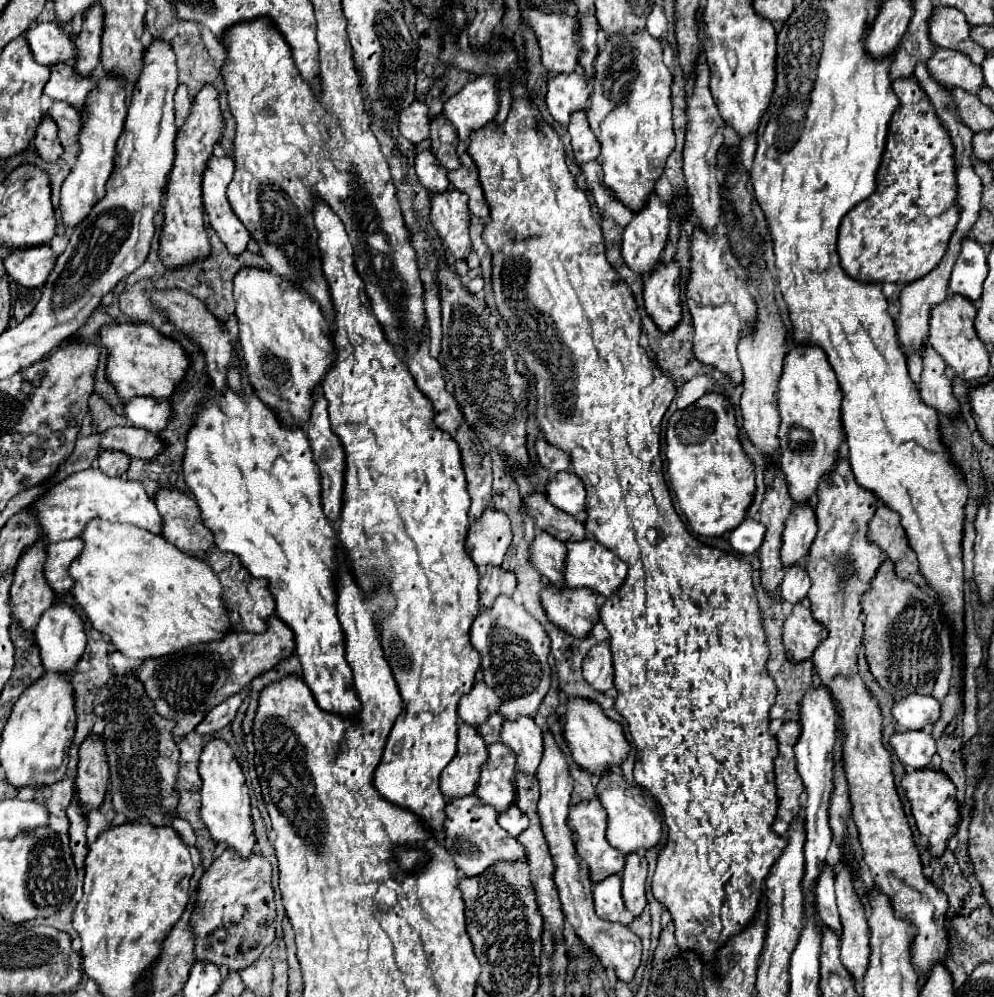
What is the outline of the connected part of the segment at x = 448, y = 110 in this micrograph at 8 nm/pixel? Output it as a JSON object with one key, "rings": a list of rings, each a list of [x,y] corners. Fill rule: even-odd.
{"rings":[[[492,77],[470,79],[464,89],[444,103],[442,115],[454,125],[458,133],[458,155],[468,147],[470,133],[484,127],[494,119],[498,111],[498,91]]]}

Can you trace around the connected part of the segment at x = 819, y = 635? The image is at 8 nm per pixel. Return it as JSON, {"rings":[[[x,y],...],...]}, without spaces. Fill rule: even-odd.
{"rings":[[[808,603],[794,605],[792,613],[784,621],[784,645],[788,651],[788,659],[804,661],[810,659],[814,649],[828,637],[828,629],[820,625],[812,613]]]}

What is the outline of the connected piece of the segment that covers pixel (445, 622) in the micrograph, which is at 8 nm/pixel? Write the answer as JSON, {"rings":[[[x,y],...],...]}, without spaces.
{"rings":[[[318,197],[314,199],[312,215],[318,231],[322,271],[334,307],[332,339],[336,357],[322,379],[322,393],[328,401],[332,431],[340,439],[346,455],[338,539],[356,569],[358,583],[364,583],[368,589],[368,583],[382,573],[390,579],[396,595],[396,609],[384,619],[380,635],[384,655],[400,687],[404,709],[388,735],[382,761],[374,771],[374,787],[386,801],[420,817],[434,839],[438,839],[444,831],[446,817],[446,799],[440,791],[438,777],[456,755],[458,699],[472,689],[480,667],[480,655],[470,643],[470,627],[480,613],[480,575],[464,549],[470,507],[466,477],[456,441],[436,427],[432,401],[420,393],[406,363],[400,359],[396,347],[388,343],[382,325],[372,313],[370,301],[364,293],[364,281],[356,273],[354,249],[348,243],[340,217],[324,201],[318,201]]]}

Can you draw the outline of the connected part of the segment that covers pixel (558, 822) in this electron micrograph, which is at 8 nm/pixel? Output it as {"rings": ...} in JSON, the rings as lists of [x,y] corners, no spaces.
{"rings":[[[544,731],[544,757],[542,757],[542,763],[540,763],[538,771],[536,771],[536,779],[540,783],[538,815],[540,815],[540,821],[542,821],[546,841],[550,845],[550,855],[552,855],[554,865],[556,865],[554,881],[556,881],[556,887],[558,887],[558,893],[560,893],[564,917],[574,927],[574,931],[584,941],[584,945],[598,955],[598,959],[602,961],[604,967],[614,965],[616,977],[622,979],[622,981],[630,981],[634,977],[634,971],[640,965],[642,943],[628,927],[624,927],[620,923],[604,921],[594,911],[592,881],[588,877],[588,865],[584,865],[584,861],[578,857],[578,853],[574,849],[570,827],[566,825],[568,807],[570,807],[570,793],[574,789],[574,779],[572,779],[572,775],[568,771],[568,763],[566,763],[564,753],[556,745],[556,741],[554,741],[550,731]]]}

